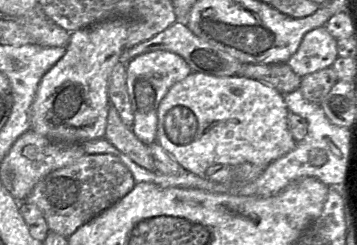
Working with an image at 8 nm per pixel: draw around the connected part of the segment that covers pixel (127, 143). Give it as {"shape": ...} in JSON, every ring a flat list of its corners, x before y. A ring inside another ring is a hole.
{"shape":[[111,103,104,137,137,165,151,172,157,172,148,146,136,137,132,128,129,128,122,122,116,108]]}

